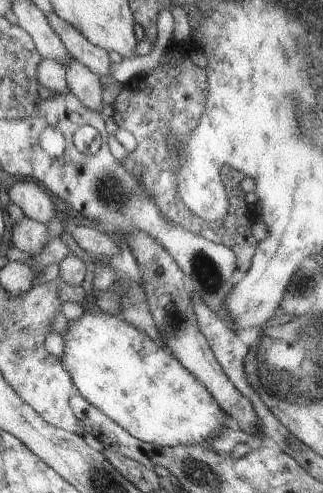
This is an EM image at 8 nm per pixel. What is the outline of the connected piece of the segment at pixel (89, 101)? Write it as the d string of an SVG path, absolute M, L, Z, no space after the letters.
M72 58L63 65L67 91L72 93L86 108L102 114L104 105L100 100L102 87L98 82L99 76Z

